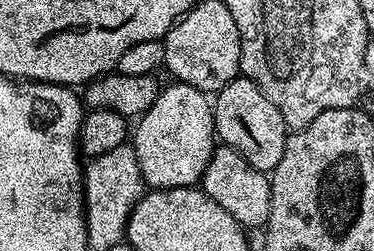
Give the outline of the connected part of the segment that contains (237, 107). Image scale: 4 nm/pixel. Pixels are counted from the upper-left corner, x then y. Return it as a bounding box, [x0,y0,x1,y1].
[213,78,288,173]

